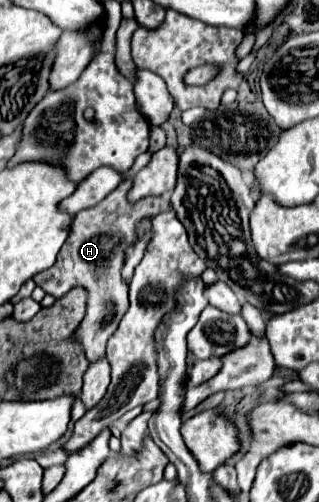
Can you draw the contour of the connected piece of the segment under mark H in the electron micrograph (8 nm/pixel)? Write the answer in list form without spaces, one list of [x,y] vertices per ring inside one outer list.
[[[127,179],[95,207],[79,211],[73,219],[71,233],[65,245],[61,247],[61,253],[57,255],[57,263],[51,269],[41,271],[37,273],[37,277],[33,277],[33,281],[45,293],[57,299],[77,285],[89,291],[87,315],[77,329],[77,337],[83,343],[83,349],[89,361],[95,361],[105,355],[107,339],[115,333],[123,313],[129,309],[129,297],[127,297],[129,287],[121,281],[121,267],[125,263],[125,251],[135,241],[137,223],[145,217],[153,217],[171,207],[169,199],[163,195],[145,197],[137,203],[131,203],[127,201],[127,193],[131,187],[133,187],[133,179]]]

